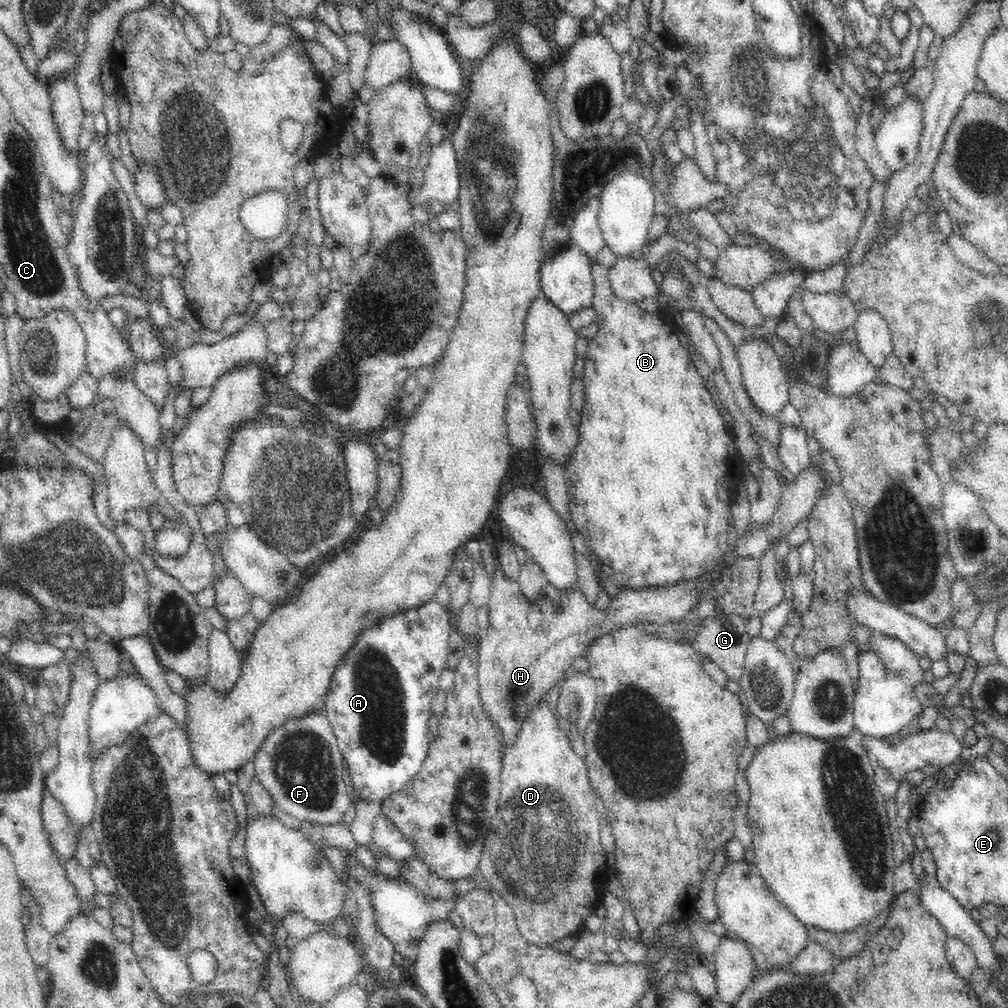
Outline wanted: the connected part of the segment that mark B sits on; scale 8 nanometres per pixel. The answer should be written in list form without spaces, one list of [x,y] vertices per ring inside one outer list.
[[[594,262],[592,267],[595,280],[592,308],[596,311],[596,334],[589,339],[584,357],[584,405],[578,419],[577,446],[565,463],[564,478],[569,498],[570,514],[587,548],[599,556],[601,562],[613,571],[616,586],[628,589],[643,589],[666,584],[678,584],[680,580],[692,580],[708,568],[714,567],[728,550],[728,533],[732,526],[731,504],[735,484],[745,471],[737,450],[732,431],[725,425],[723,416],[706,390],[706,378],[692,365],[686,348],[680,344],[678,336],[668,328],[658,312],[648,314],[642,303],[624,300],[612,292],[609,268]]]

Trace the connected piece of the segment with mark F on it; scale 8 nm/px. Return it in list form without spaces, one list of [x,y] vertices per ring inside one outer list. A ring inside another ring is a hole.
[[[324,710],[302,713],[284,720],[284,724],[268,732],[264,742],[257,748],[253,758],[255,777],[260,784],[271,794],[276,806],[289,814],[292,819],[298,818],[303,822],[313,822],[322,825],[333,825],[342,822],[349,805],[348,786],[344,782],[344,768],[337,738],[331,722]]]

